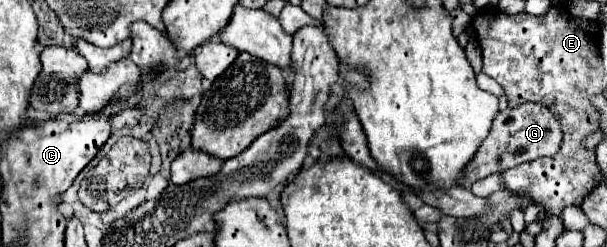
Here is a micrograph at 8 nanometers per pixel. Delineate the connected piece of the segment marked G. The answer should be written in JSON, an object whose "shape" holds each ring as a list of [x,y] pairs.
{"shape":[[[525,103],[521,107],[507,107],[505,111],[499,111],[499,115],[493,119],[493,127],[491,127],[487,139],[481,143],[481,147],[477,149],[473,159],[463,169],[461,183],[465,187],[469,187],[475,181],[485,179],[493,173],[503,173],[521,163],[553,155],[553,153],[557,153],[559,145],[561,145],[561,127],[545,105]]]}

